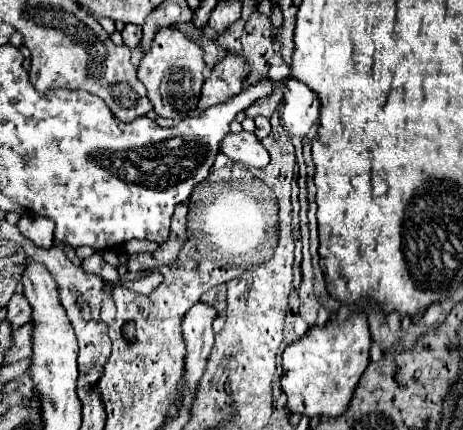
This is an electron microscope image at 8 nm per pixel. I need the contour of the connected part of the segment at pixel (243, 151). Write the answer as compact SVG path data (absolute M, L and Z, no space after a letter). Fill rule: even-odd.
M246 130L238 134L230 132L220 144L220 152L234 162L242 162L254 168L266 168L270 162L268 150L262 146L262 142L256 138L254 132L246 132Z

